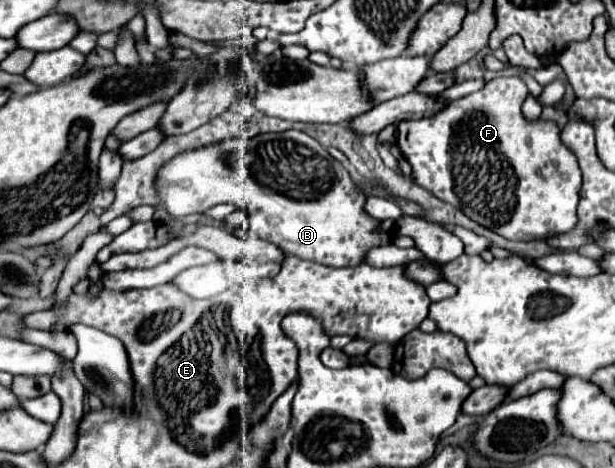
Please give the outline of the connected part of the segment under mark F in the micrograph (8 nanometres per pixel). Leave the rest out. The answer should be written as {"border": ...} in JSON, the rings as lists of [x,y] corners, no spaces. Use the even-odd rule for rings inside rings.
{"border":[[[495,77],[483,89],[445,105],[437,115],[401,121],[397,145],[411,165],[413,183],[431,191],[437,199],[459,207],[469,219],[513,241],[539,241],[569,233],[577,227],[577,201],[581,171],[573,153],[561,143],[559,129],[551,121],[525,121],[521,105],[527,87],[519,77]]]}

